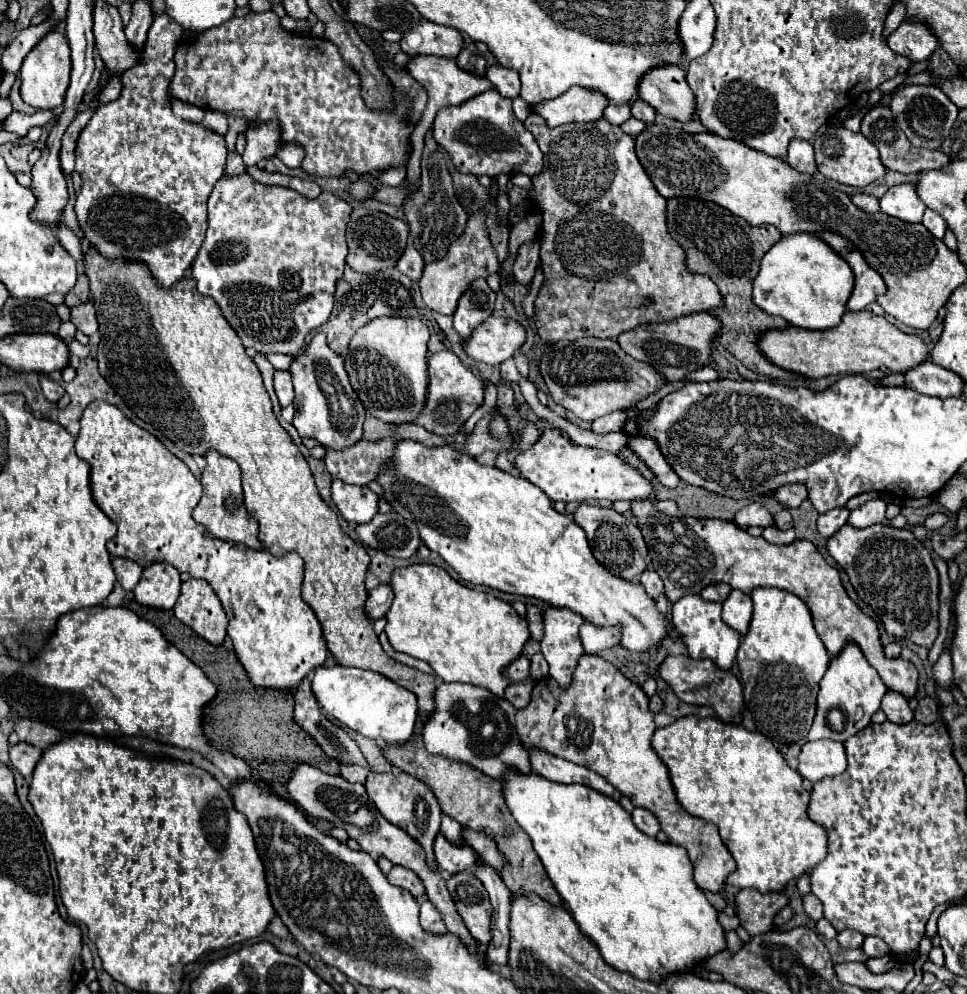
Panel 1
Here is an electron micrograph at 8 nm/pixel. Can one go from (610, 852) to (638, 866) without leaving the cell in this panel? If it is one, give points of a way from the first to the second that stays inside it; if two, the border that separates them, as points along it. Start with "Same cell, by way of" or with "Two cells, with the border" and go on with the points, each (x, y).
Same cell, by way of (624, 859)

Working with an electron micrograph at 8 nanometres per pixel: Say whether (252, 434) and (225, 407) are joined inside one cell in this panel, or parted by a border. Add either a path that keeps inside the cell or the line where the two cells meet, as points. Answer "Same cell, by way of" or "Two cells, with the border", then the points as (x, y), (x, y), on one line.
Same cell, by way of (239, 420)

